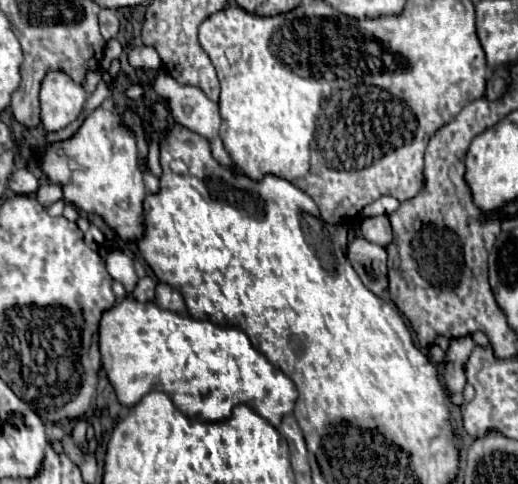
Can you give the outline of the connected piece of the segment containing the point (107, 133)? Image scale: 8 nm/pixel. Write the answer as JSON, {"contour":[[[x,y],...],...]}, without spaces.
{"contour":[[[113,98],[95,108],[71,138],[41,150],[41,172],[63,188],[65,202],[73,202],[83,212],[99,214],[123,240],[141,238],[141,202],[147,192],[137,164],[137,142],[123,124]]]}

